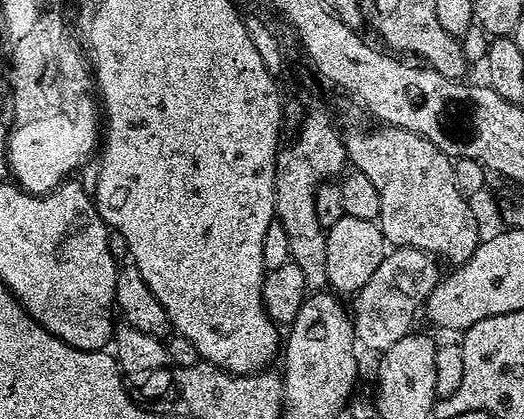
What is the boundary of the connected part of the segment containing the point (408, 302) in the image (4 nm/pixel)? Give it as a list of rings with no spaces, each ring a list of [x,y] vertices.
[[[396,246],[383,255],[381,264],[365,288],[354,295],[355,307],[350,307],[351,323],[355,326],[355,340],[360,347],[382,352],[393,348],[401,336],[412,333],[415,313],[420,313],[441,277],[436,255],[426,254],[412,246]]]

